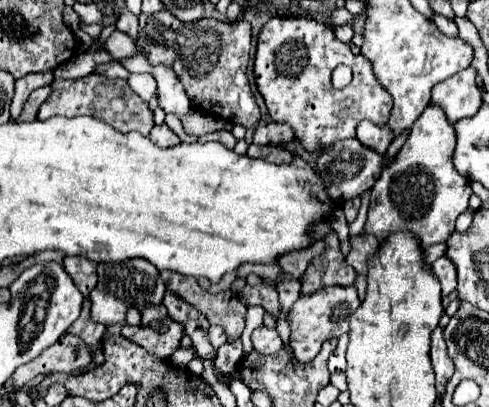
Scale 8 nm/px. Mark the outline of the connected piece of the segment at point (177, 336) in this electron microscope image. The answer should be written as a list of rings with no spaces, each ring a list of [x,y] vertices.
[[[165,318],[163,328],[159,328],[159,330],[153,330],[149,326],[139,326],[139,328],[123,326],[121,334],[127,340],[143,346],[153,356],[159,356],[165,360],[179,348],[179,342],[183,336],[183,326],[171,318]]]

